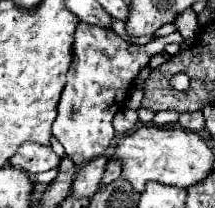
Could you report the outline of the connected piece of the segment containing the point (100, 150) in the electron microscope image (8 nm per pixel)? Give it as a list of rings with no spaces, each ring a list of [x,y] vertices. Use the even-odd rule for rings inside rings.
[[[79,23],[77,25],[77,31],[75,31],[75,57],[73,57],[73,63],[67,71],[67,85],[65,85],[65,91],[61,95],[61,101],[59,101],[59,115],[53,123],[53,137],[65,147],[65,155],[77,165],[77,167],[83,167],[85,163],[89,163],[91,159],[99,157],[99,155],[105,155],[105,151],[109,149],[113,137],[115,137],[115,131],[113,131],[113,115],[123,109],[125,105],[125,95],[129,91],[129,87],[133,85],[137,73],[149,63],[149,59],[163,51],[163,47],[167,43],[179,43],[181,35],[179,33],[171,33],[167,37],[159,37],[159,39],[153,39],[151,43],[139,47],[139,45],[131,45],[131,43],[125,43],[117,33],[113,31],[107,31],[103,27],[97,27],[97,25],[89,25],[89,23]]]

